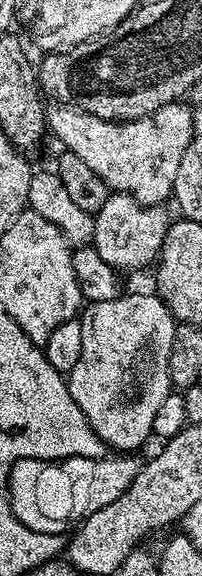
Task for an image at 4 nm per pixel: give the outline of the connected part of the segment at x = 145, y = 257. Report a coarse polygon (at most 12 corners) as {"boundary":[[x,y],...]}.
{"boundary":[[110,193],[93,246],[118,272],[152,267],[171,215]]}

